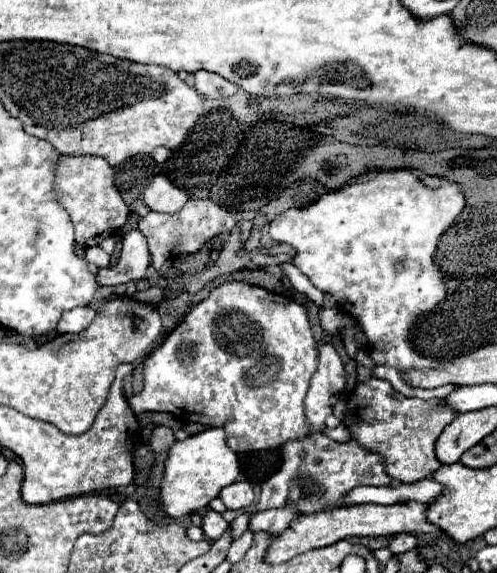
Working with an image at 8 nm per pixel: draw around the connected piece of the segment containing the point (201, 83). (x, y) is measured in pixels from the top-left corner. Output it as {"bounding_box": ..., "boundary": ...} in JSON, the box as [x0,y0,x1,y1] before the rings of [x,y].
{"bounding_box":[195,71,239,99],"boundary":[[[197,71],[195,73],[195,89],[209,97],[209,99],[217,99],[217,97],[231,97],[239,91],[239,87],[231,81],[225,81],[221,75],[217,73],[209,73],[209,71]]]}

